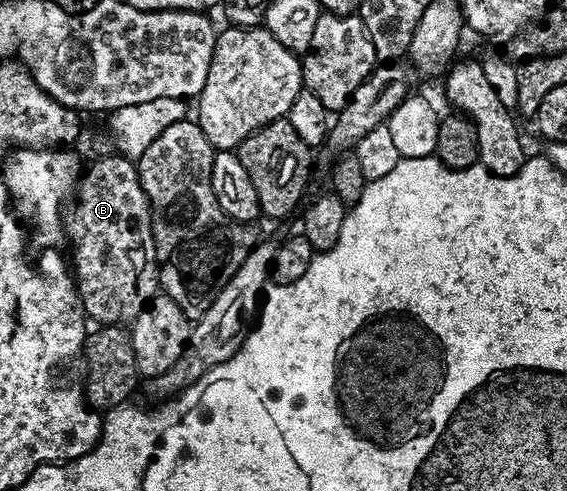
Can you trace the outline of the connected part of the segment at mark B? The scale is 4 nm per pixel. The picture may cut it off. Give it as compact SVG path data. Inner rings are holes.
M109 153L93 160L94 164L87 166L83 170L80 178L76 183L76 195L78 191L78 204L71 209L70 215L68 211L68 218L64 223L64 231L68 236L68 243L74 246L74 271L73 274L76 276L76 286L78 288L78 295L82 298L82 307L86 310L87 316L91 320L96 321L95 324L107 325L107 324L119 324L119 325L130 325L133 324L136 316L146 308L146 304L154 298L155 295L159 294L160 291L160 280L158 278L158 254L154 248L154 221L150 217L150 202L148 197L144 193L142 188L142 182L138 176L138 169L135 160L126 158L121 153Z

